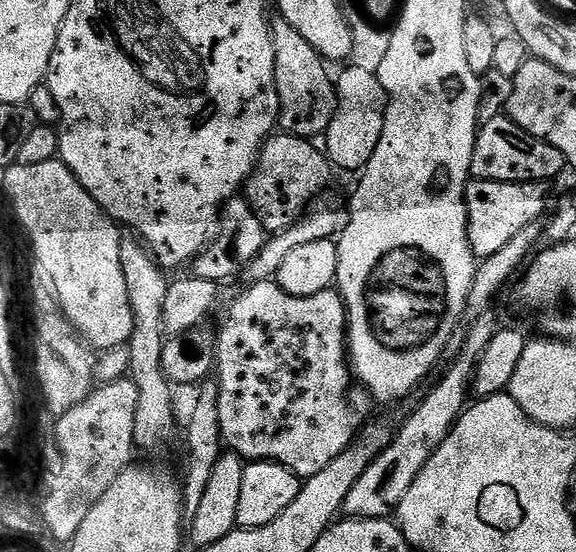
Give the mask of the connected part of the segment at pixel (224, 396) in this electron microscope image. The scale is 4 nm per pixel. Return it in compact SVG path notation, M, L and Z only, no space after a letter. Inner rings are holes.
M274 280L252 284L227 309L227 318L219 329L219 345L217 344L217 384L219 387L220 431L226 448L232 454L253 461L275 461L291 469L300 479L306 479L325 471L337 455L347 450L356 440L355 417L351 414L351 405L343 401L347 397L347 388L353 385L353 374L349 364L347 351L347 308L343 306L343 298L334 288L321 291L312 297L291 297Z

